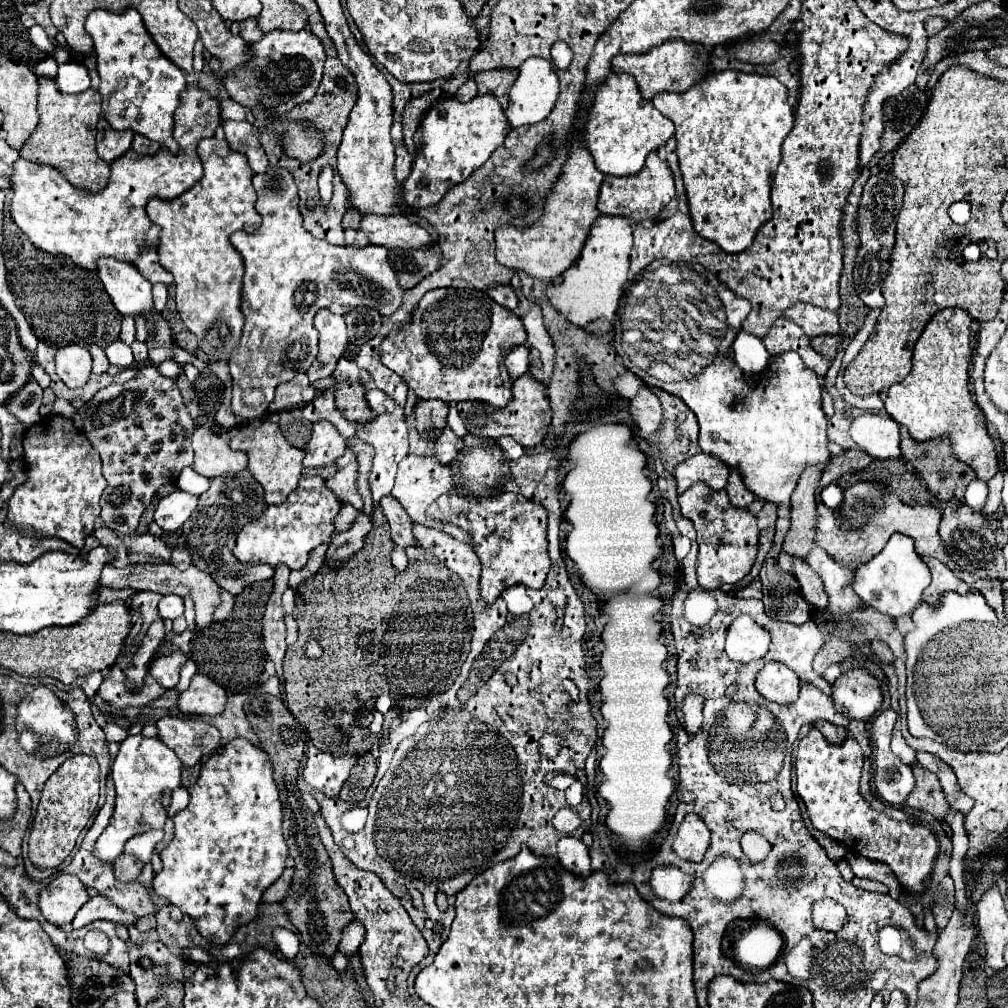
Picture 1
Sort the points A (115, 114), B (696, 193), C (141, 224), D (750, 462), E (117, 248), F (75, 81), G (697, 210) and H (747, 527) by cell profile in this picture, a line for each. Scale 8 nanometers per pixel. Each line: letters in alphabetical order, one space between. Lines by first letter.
A
B G
C E
D
F
H

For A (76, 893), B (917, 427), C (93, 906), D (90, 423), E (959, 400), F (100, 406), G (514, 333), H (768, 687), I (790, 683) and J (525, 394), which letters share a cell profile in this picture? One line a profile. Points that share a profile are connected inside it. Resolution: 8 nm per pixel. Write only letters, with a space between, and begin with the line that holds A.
A
B E
C
D F
G
H I
J

